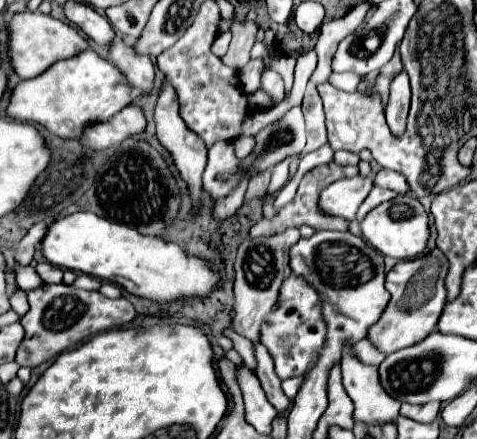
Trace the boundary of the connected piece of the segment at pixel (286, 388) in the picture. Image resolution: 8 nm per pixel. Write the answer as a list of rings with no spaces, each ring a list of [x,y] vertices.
[[[290,377],[290,379],[284,379],[282,381],[282,391],[284,391],[284,395],[288,399],[294,399],[294,395],[296,395],[296,391],[298,391],[300,385],[302,385],[302,379],[300,377]]]

